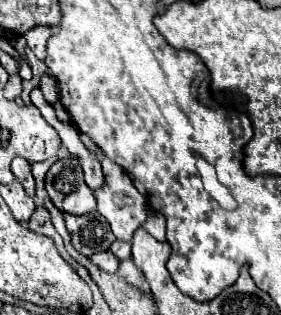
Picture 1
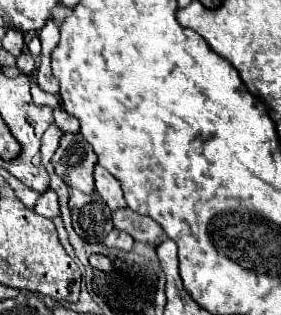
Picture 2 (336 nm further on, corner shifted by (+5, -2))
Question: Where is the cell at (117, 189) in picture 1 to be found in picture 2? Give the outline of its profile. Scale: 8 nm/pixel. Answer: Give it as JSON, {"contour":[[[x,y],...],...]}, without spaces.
{"contour":[[[99,165],[95,167],[95,191],[101,195],[101,199],[107,203],[107,207],[111,211],[127,207],[119,181],[107,169],[103,169]]]}

